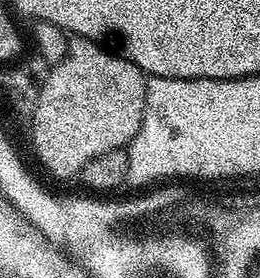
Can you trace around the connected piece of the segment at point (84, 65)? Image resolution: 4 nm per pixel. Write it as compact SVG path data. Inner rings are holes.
M76 36L70 37L69 43L67 44L67 52L63 56L63 60L59 60L59 64L49 66L47 72L49 72L49 75L45 79L43 77L40 79L36 97L37 103L31 115L31 121L33 121L33 150L37 153L38 160L55 177L76 179L80 175L83 164L87 164L87 160L92 160L94 156L103 156L103 152L111 152L112 150L128 147L134 136L139 132L144 118L145 83L147 75L145 71L141 70L135 64L131 64L126 58L121 57L121 55L113 53L112 50L101 46L97 42Z

